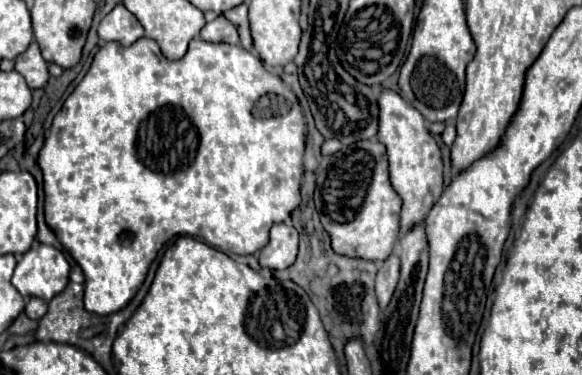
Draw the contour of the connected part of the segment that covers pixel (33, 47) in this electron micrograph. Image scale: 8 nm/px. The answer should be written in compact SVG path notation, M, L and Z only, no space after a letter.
M32 42L18 58L16 58L16 72L20 72L28 86L34 88L42 88L46 86L50 74L48 74L48 62L42 58L40 48L36 42Z

